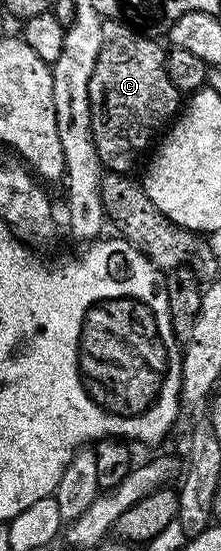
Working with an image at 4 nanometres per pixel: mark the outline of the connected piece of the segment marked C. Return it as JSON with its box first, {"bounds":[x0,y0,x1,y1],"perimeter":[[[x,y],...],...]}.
{"bounds":[88,19,180,172],"perimeter":[[[116,19],[103,22],[103,44],[88,93],[95,149],[111,172],[129,172],[129,167],[147,154],[146,146],[179,114],[180,93],[168,77],[166,51],[158,43],[157,38],[147,37],[128,23]]]}

